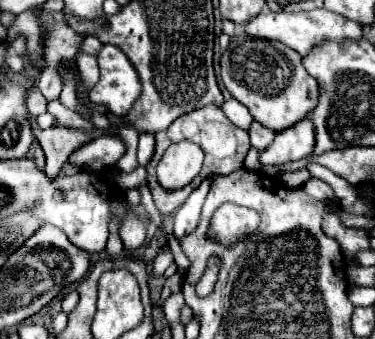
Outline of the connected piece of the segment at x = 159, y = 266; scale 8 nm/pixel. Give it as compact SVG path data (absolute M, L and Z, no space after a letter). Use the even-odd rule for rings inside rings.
M164 248L158 256L156 256L156 260L154 260L154 274L164 274L164 270L170 266L174 262L174 254L172 254L172 250L170 248Z

